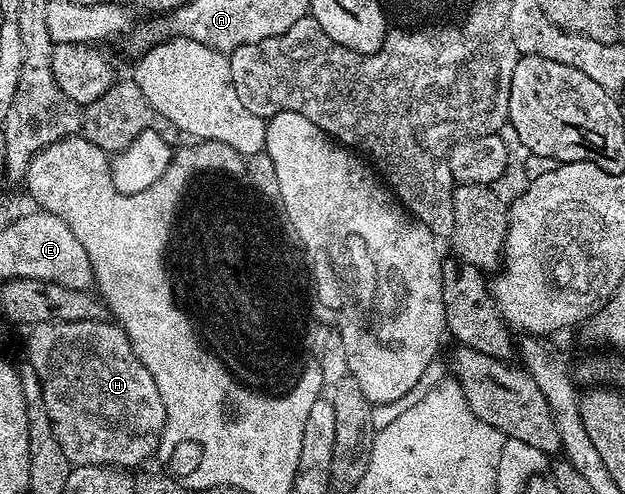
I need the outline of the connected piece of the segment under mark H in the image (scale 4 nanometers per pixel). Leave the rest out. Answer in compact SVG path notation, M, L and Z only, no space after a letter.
M96 320L93 322L46 322L30 327L27 334L26 361L34 368L39 377L39 383L45 396L45 408L49 412L49 420L53 424L53 436L57 436L57 444L61 444L61 452L65 452L72 467L77 466L109 466L112 468L127 468L139 466L147 457L154 455L159 449L159 437L165 428L165 404L161 400L161 392L157 392L157 384L153 376L149 376L149 368L139 362L139 357L133 352L127 334L122 326L111 320Z

